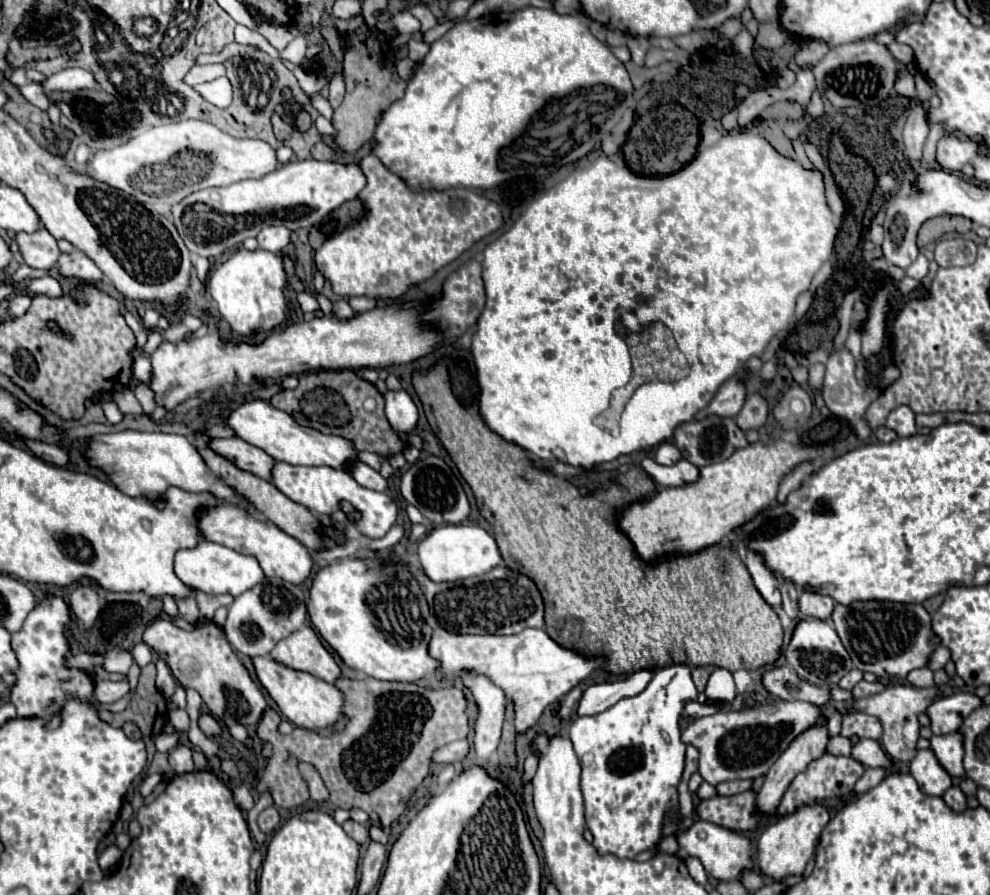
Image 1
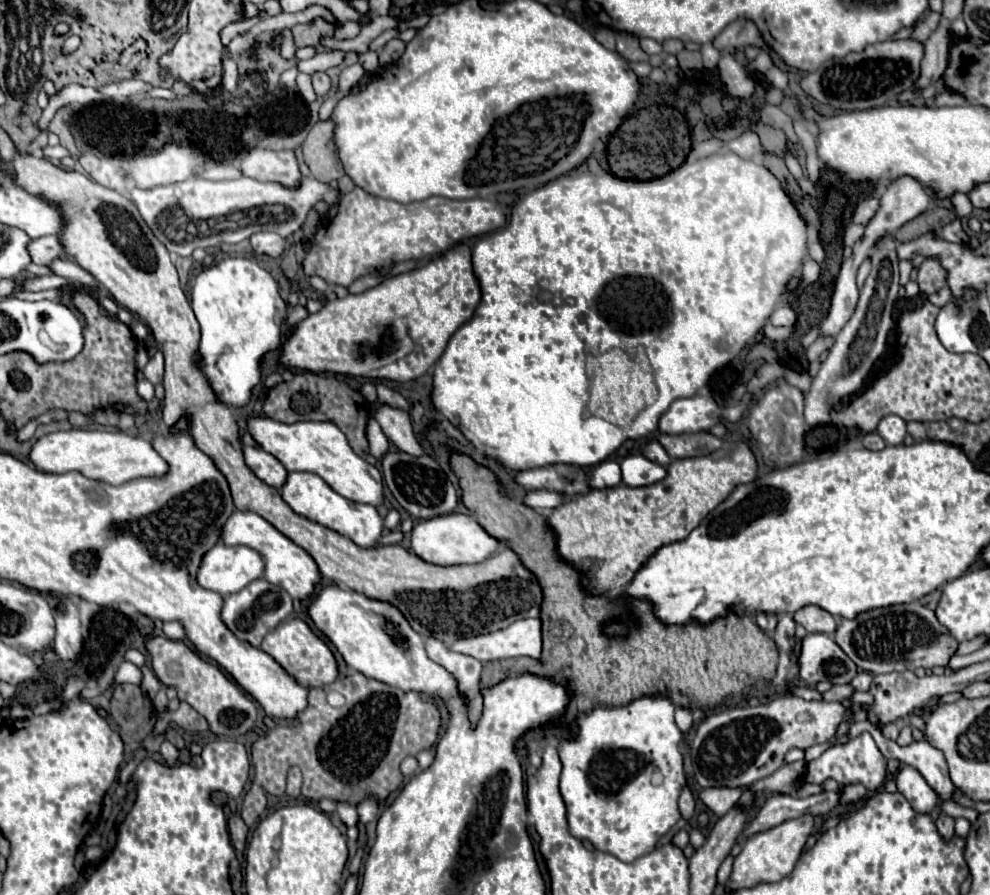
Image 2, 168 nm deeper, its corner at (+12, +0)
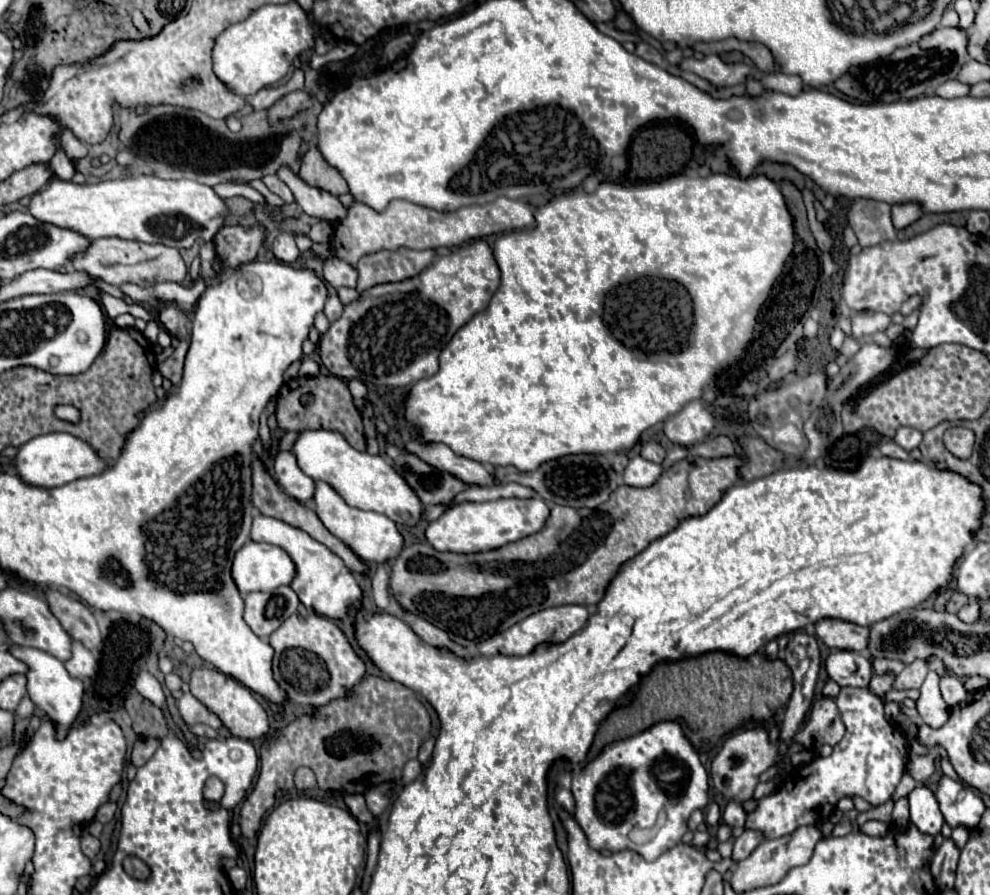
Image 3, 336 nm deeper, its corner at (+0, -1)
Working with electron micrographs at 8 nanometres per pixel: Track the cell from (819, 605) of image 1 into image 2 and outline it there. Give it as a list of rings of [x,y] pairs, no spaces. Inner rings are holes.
[[[804,606],[794,614],[796,624],[804,626],[806,632],[812,634],[834,634],[838,628],[838,620],[818,606]]]

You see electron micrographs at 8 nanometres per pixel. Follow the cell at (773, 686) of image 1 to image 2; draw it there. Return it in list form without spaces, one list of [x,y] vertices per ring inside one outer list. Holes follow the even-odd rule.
[[[846,684],[846,686],[832,686],[828,692],[824,692],[824,700],[826,700],[826,702],[848,700],[848,698],[852,698],[854,692],[856,692],[856,690],[854,690],[850,684]]]

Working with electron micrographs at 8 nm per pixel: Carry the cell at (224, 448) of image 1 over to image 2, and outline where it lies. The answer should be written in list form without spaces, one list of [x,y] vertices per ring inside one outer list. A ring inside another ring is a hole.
[[[246,446],[246,448],[244,448],[244,458],[246,458],[246,464],[252,468],[252,472],[254,472],[260,480],[264,480],[268,486],[282,488],[282,486],[286,484],[286,474],[288,474],[288,470],[282,466],[282,462],[280,462],[278,458],[274,458],[274,456],[268,454],[266,450]]]

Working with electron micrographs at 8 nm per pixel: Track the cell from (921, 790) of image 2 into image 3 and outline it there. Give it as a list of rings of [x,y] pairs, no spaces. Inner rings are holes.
[[[916,785],[910,795],[910,821],[922,831],[930,835],[938,835],[944,823],[944,815],[940,811],[936,793],[928,785]]]

